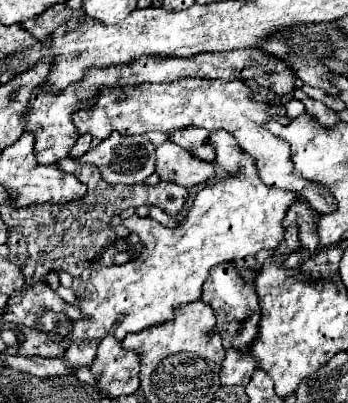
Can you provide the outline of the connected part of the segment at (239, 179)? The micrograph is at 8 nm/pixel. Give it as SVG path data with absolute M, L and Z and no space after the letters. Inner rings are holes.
M244 154L242 172L200 190L192 210L178 228L166 228L152 218L140 216L124 220L124 226L140 236L144 250L138 260L122 266L100 266L90 272L90 290L78 298L78 308L88 314L88 320L74 322L72 334L60 336L56 332L58 324L66 322L62 314L44 312L38 322L46 334L64 348L68 348L74 340L102 338L112 328L122 340L130 332L166 322L174 318L174 308L190 304L202 296L202 284L206 282L212 266L254 256L260 250L276 250L284 236L282 220L296 200L298 196L292 192L266 188L258 178L252 156Z

